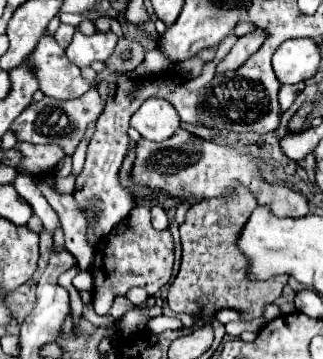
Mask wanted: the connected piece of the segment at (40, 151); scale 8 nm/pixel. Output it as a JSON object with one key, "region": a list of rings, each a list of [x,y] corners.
{"region":[[[16,143],[16,151],[22,153],[22,159],[18,163],[18,171],[28,171],[34,177],[44,177],[56,171],[60,159],[64,157],[62,149],[58,145],[32,145],[32,143]]]}

